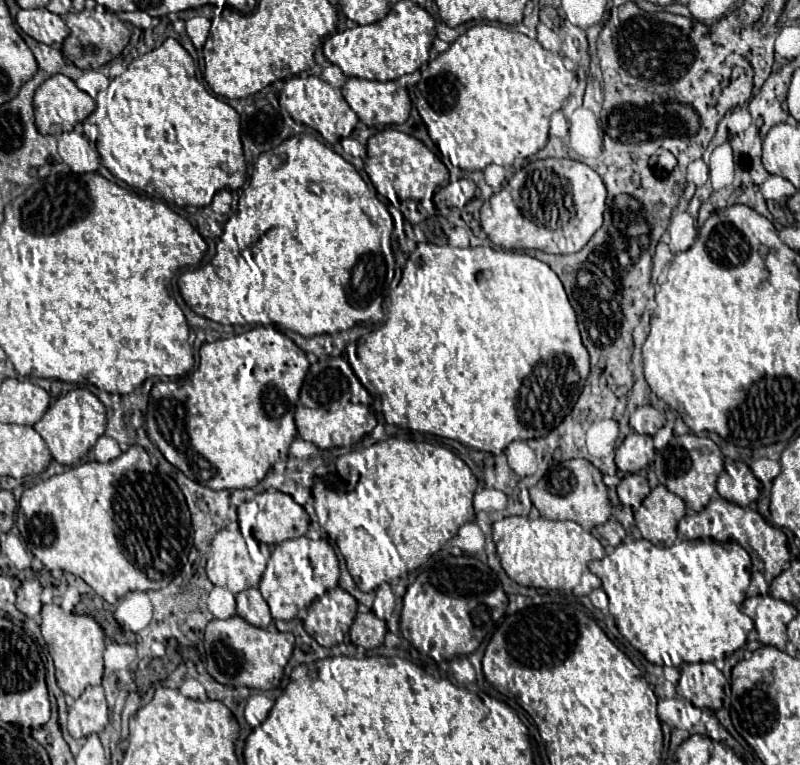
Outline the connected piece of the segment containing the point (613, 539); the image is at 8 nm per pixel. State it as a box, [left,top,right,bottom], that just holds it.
[594,520,626,546]

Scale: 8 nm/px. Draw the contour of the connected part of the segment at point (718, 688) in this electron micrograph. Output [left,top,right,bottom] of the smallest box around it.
[677,662,726,710]

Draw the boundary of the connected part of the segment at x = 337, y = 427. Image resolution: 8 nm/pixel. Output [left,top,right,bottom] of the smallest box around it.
[294,358,376,450]

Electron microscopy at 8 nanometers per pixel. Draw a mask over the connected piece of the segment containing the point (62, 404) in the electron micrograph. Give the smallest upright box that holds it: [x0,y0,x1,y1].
[34,388,106,466]

